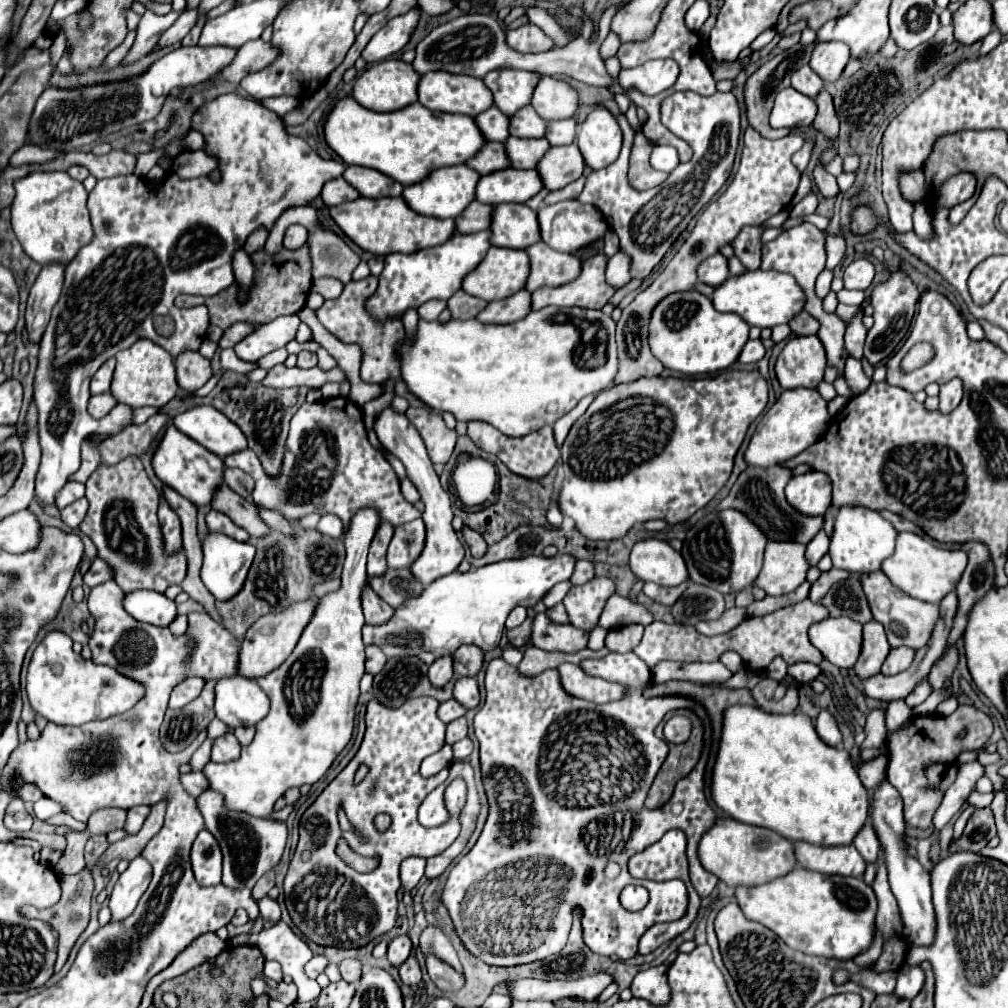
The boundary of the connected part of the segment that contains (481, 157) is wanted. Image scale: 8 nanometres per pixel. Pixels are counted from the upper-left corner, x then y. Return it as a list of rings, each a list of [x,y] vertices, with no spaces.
[[[488,142],[484,146],[482,152],[478,152],[470,162],[468,162],[470,168],[474,168],[476,172],[480,172],[482,176],[486,174],[492,174],[496,170],[504,170],[510,164],[510,158],[506,154],[506,148],[502,142]]]

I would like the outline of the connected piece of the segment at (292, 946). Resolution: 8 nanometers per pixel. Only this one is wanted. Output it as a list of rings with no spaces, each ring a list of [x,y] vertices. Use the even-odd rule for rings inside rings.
[[[278,922],[278,924],[274,924],[274,926],[268,928],[268,930],[260,930],[260,932],[250,934],[238,934],[238,936],[234,936],[234,938],[228,938],[226,942],[228,942],[228,946],[233,947],[245,944],[258,946],[266,960],[276,960],[276,962],[279,962],[280,966],[282,966],[283,974],[290,974],[290,976],[294,978],[294,984],[298,986],[298,1000],[300,1000],[300,1002],[312,1000],[312,998],[316,998],[316,996],[320,994],[322,988],[318,986],[318,982],[308,980],[306,974],[304,974],[304,964],[312,958],[312,950],[308,948],[308,944],[306,944],[300,936],[296,936],[296,934],[292,932],[292,929],[286,922]]]

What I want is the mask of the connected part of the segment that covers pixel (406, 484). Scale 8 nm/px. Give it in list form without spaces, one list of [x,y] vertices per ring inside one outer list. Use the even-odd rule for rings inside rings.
[[[407,477],[401,481],[401,492],[404,498],[412,504],[420,499],[419,492]]]

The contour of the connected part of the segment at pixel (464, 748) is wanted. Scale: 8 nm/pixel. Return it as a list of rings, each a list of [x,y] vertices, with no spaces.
[[[464,738],[464,740],[458,740],[454,746],[454,760],[466,760],[472,752],[472,740],[470,738]]]

